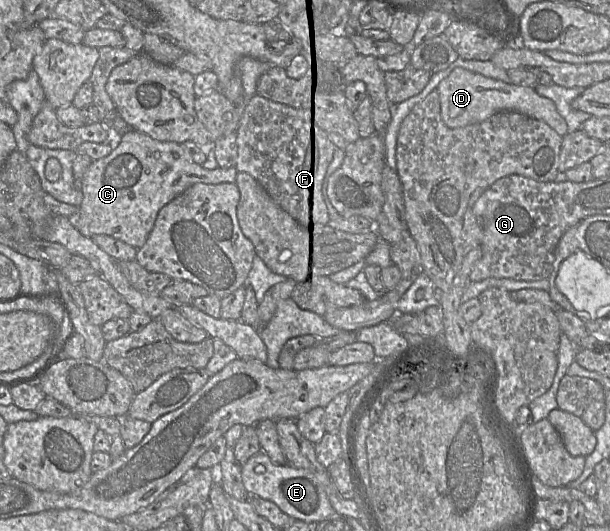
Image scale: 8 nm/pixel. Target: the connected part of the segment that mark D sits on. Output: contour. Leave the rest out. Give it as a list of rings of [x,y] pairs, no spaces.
[[[457,67],[438,84],[437,91],[440,96],[441,116],[449,128],[462,128],[482,122],[498,112],[513,111],[545,122],[562,138],[569,133],[566,121],[558,113],[555,104],[531,87],[505,83]]]

